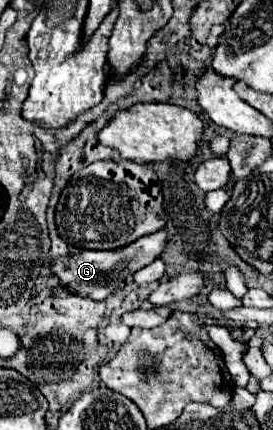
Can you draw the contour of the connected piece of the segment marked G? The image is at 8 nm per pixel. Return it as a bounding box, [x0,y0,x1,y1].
[50,231,166,301]

